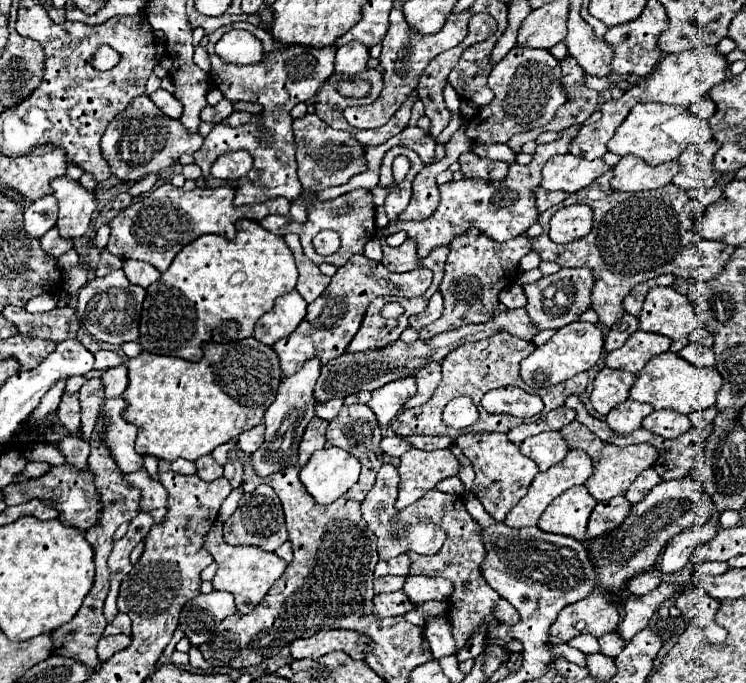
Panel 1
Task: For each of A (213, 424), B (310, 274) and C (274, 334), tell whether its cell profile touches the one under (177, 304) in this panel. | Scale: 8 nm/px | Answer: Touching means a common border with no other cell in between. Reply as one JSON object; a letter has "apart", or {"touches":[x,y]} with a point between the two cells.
{"A":{"touches":[201,349]},"B":{"touches":[294,260]},"C":{"touches":[269,310]}}

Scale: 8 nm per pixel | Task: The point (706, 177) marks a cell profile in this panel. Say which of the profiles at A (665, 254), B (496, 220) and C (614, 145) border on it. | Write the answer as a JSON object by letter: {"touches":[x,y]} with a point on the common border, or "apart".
{"A":{"touches":[693,188]},"B":"apart","C":{"touches":[692,143]}}

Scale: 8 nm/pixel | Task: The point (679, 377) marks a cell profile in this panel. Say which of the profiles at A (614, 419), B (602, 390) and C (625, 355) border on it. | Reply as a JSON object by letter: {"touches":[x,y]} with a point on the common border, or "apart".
{"A":{"touches":[643,402]},"B":{"touches":[631,386]},"C":{"touches":[650,359]}}

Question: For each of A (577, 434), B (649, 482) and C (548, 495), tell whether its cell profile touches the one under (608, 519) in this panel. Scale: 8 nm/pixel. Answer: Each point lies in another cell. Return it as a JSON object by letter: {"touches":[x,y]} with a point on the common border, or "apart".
{"A":{"touches":[611,498]},"B":{"touches":[628,499]},"C":"apart"}

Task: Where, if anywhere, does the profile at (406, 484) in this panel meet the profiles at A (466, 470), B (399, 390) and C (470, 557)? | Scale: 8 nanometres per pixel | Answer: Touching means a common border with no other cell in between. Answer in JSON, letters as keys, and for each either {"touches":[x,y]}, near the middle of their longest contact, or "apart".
{"A":{"touches":[456,458]},"B":"apart","C":{"touches":[416,499]}}

